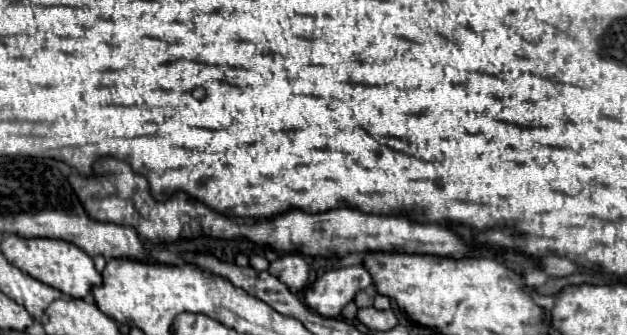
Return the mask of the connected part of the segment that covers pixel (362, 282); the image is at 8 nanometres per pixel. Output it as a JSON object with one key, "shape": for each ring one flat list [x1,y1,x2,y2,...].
{"shape":[[364,265,340,267,318,277,304,291,304,303,322,317,338,317,342,307,354,295,372,285,372,277]]}

